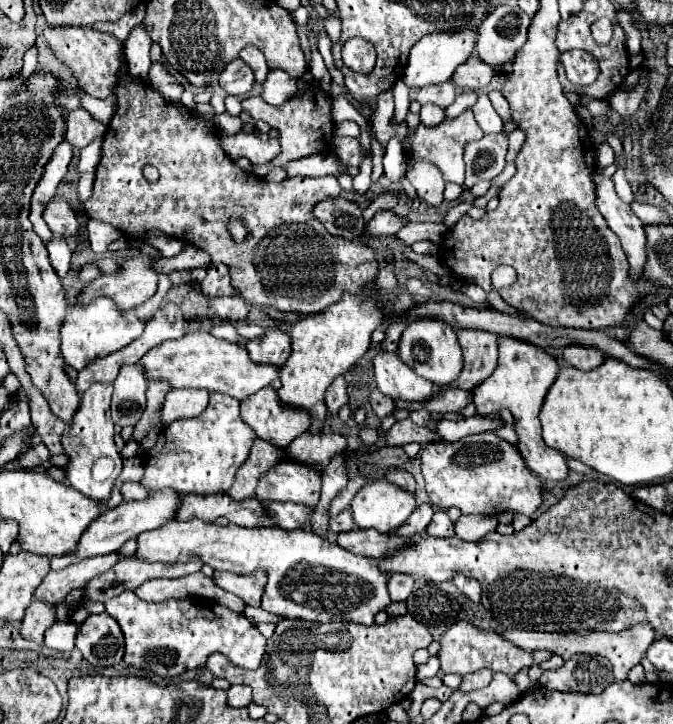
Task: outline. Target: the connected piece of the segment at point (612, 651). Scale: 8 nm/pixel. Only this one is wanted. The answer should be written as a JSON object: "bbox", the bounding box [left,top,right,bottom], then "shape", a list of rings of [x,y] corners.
{"bbox":[500,625,656,681],"shape":[[[634,625],[626,631],[620,633],[604,633],[604,631],[594,631],[588,635],[570,635],[570,633],[538,633],[538,631],[518,631],[518,629],[508,629],[500,633],[502,637],[506,637],[508,641],[516,641],[518,647],[526,649],[526,651],[536,651],[536,649],[546,649],[552,651],[556,655],[560,655],[564,661],[568,661],[572,655],[576,653],[590,653],[590,655],[602,655],[606,657],[612,667],[614,667],[614,675],[616,681],[624,681],[628,679],[628,671],[640,663],[640,659],[644,657],[646,649],[650,647],[650,643],[656,639],[656,633],[648,627],[648,625]]]}

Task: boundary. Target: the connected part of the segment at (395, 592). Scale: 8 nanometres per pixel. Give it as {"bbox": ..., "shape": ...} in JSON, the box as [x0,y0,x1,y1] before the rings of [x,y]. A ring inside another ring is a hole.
{"bbox":[388,573,414,601],"shape":[[[400,573],[390,575],[388,591],[390,591],[392,601],[406,601],[406,597],[412,593],[412,585],[414,585],[412,575],[400,575]]]}

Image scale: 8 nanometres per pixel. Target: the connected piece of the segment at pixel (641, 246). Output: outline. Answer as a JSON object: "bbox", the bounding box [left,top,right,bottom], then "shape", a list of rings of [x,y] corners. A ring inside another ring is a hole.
{"bbox":[594,175,646,279],"shape":[[[594,175],[596,183],[596,207],[608,221],[608,227],[620,237],[622,249],[628,255],[630,277],[638,279],[646,263],[646,235],[642,221],[632,213],[614,191],[614,181],[604,175]]]}

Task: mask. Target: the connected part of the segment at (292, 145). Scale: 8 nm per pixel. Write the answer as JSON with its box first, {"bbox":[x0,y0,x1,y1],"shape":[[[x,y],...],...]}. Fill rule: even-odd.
{"bbox":[242,87,334,177],"shape":[[[310,87],[308,91],[298,93],[292,99],[285,101],[284,105],[278,107],[266,105],[260,97],[244,99],[242,107],[252,119],[266,121],[272,129],[276,129],[280,135],[280,141],[282,141],[282,151],[278,157],[274,157],[274,161],[266,163],[266,165],[258,165],[252,169],[252,173],[258,177],[266,177],[274,167],[284,167],[288,161],[310,157],[316,153],[326,153],[332,149],[332,145],[330,145],[332,143],[332,131],[334,131],[334,121],[330,115],[332,99],[318,87]]]}

